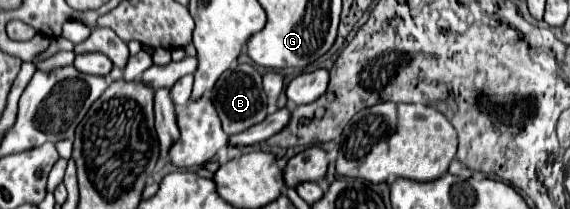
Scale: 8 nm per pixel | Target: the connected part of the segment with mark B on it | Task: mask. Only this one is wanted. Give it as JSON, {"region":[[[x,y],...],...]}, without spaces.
{"region":[[[232,65],[222,77],[218,79],[218,85],[214,85],[210,95],[218,117],[222,119],[222,127],[228,135],[242,133],[250,129],[252,125],[266,119],[266,95],[262,91],[262,75],[252,65]]]}

